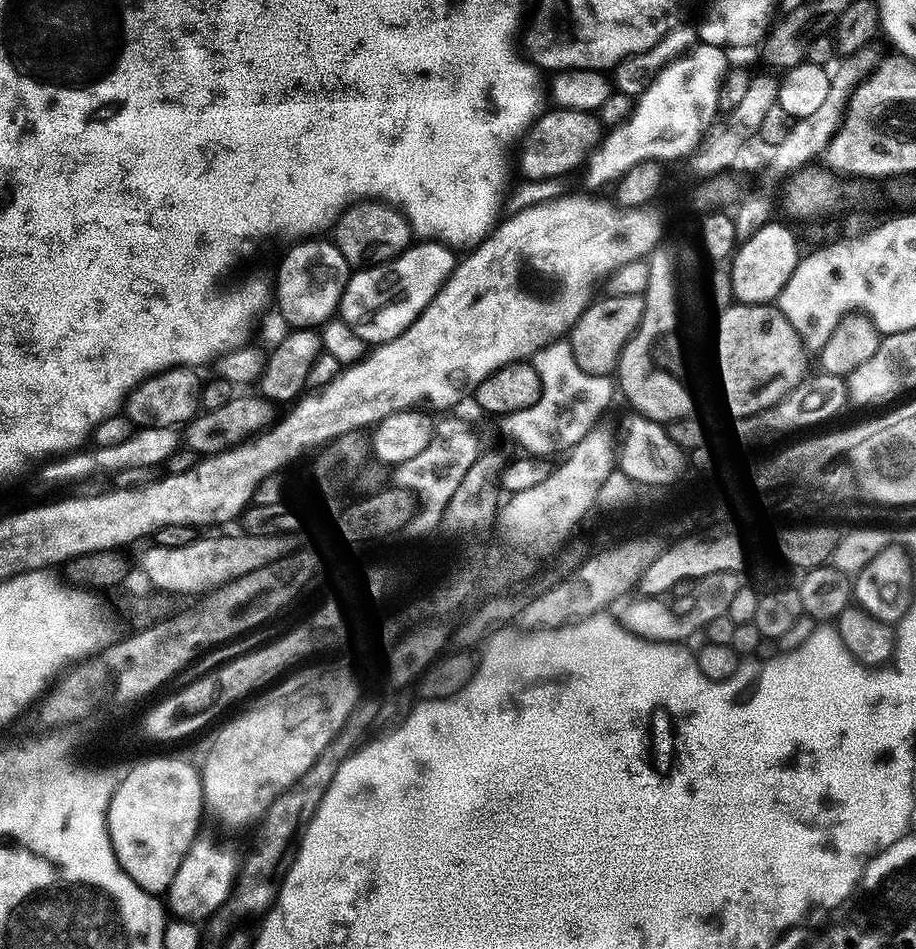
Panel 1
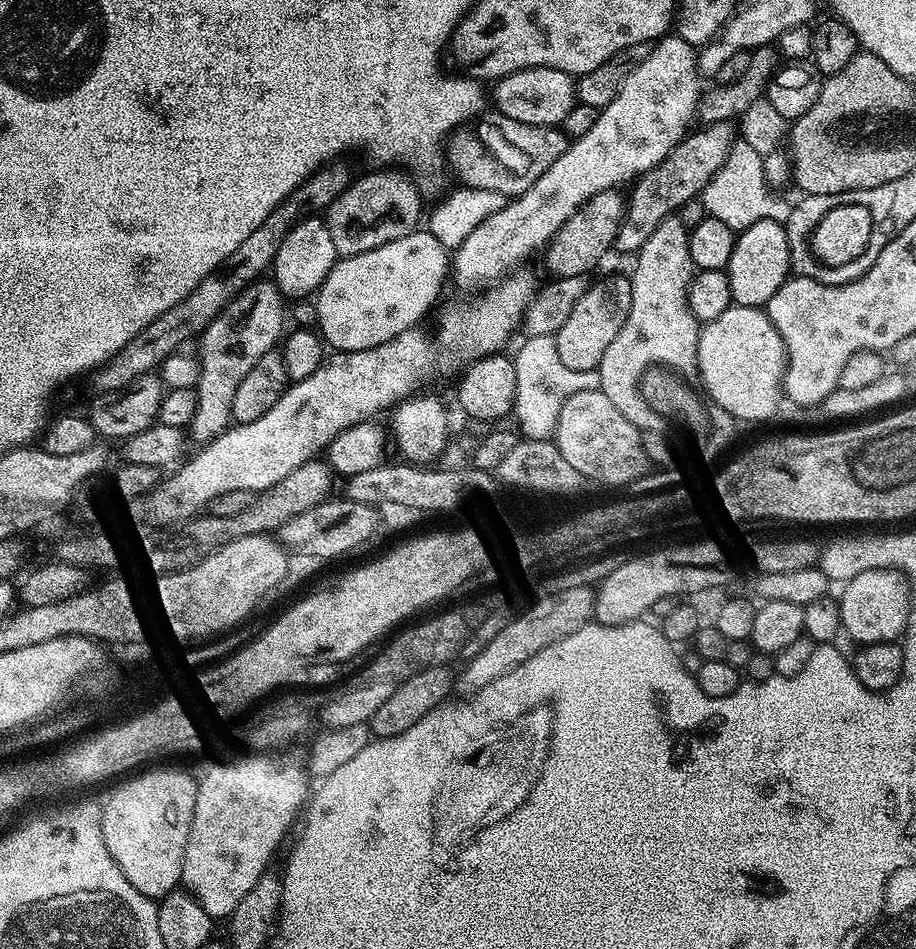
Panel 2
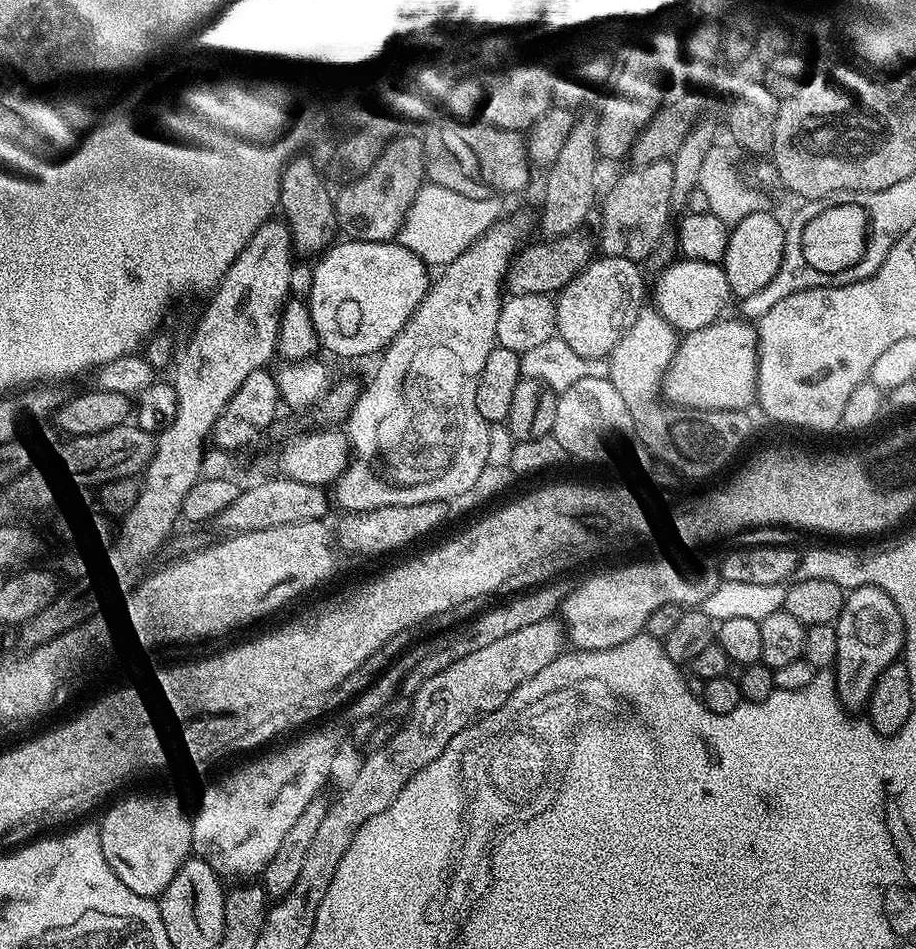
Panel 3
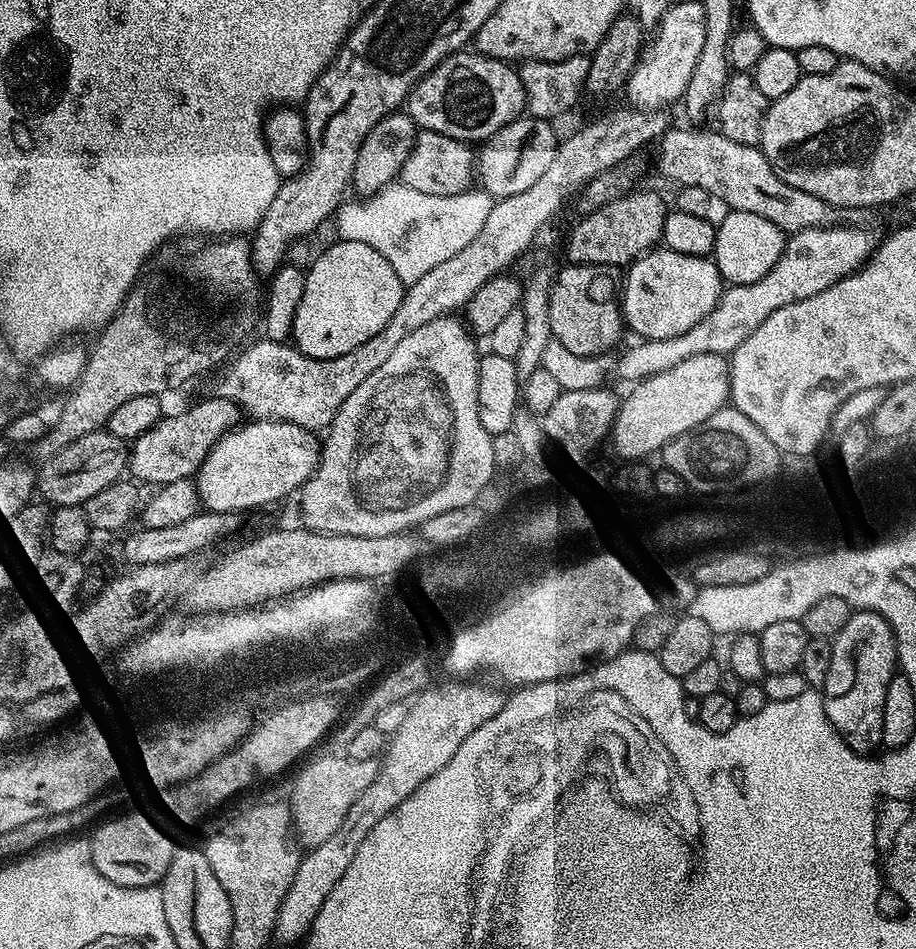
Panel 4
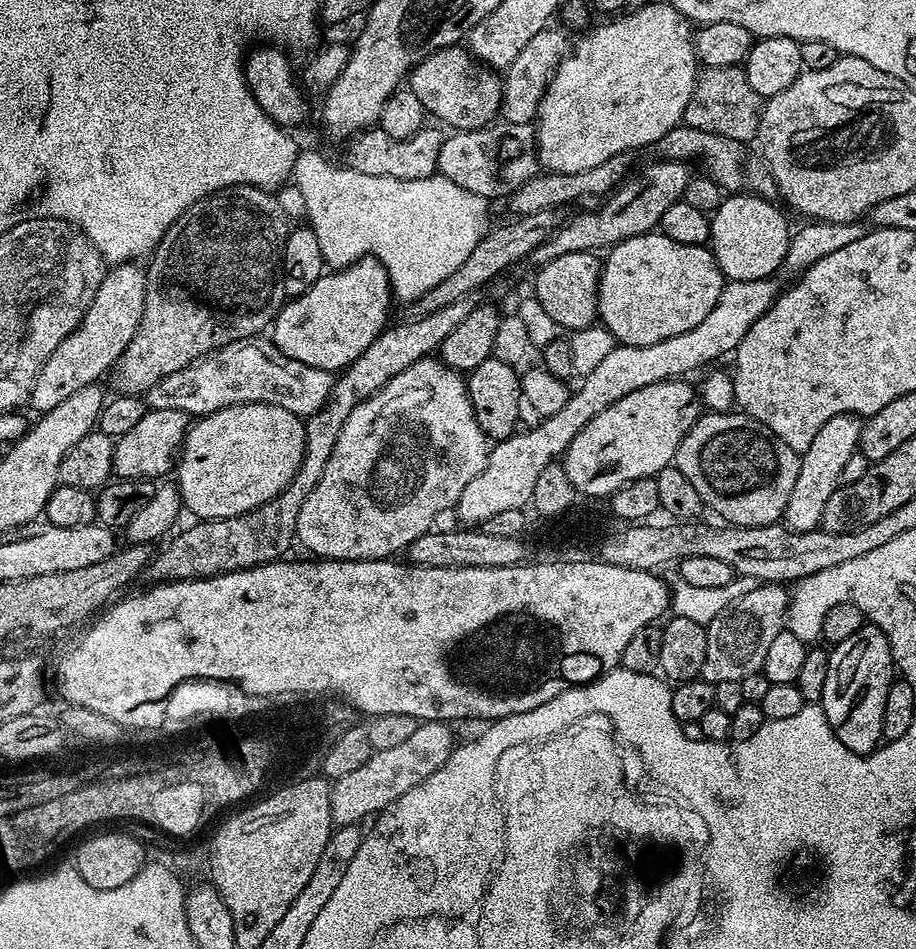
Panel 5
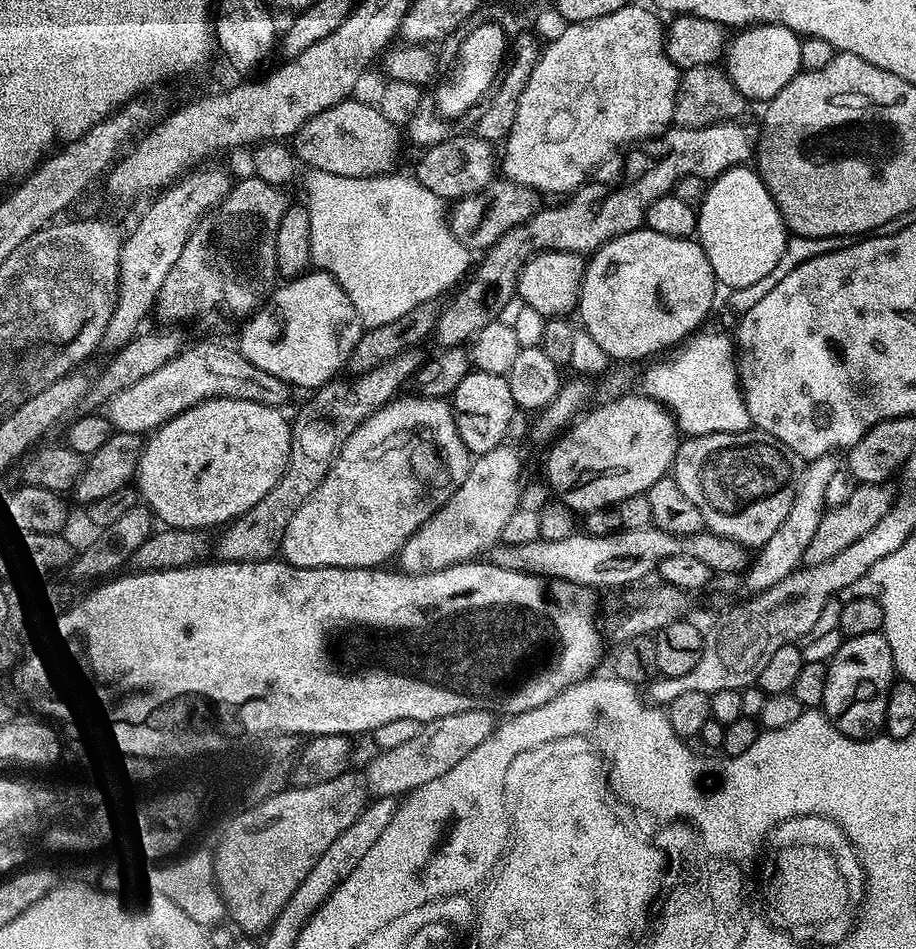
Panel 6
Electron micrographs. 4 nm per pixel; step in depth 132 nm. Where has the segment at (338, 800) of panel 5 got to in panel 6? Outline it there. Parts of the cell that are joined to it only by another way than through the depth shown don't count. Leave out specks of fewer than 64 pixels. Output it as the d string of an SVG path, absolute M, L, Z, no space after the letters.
M481 708L458 714L446 714L446 718L429 720L421 727L424 728L421 732L416 732L409 740L386 749L381 756L376 756L369 762L368 772L366 771L367 787L380 798L411 794L417 788L426 786L426 782L440 780L442 774L450 770L450 766L460 765L462 758L466 758L470 750L482 746L482 742L490 738L497 726L497 717Z

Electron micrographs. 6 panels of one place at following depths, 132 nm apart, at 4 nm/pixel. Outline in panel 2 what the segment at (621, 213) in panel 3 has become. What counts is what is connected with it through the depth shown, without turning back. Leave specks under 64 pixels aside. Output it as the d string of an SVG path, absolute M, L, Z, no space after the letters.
M733 121L714 122L689 131L670 154L658 166L654 166L649 172L643 172L631 185L632 193L627 193L624 221L618 230L618 238L614 245L615 251L635 254L654 234L658 222L662 222L667 216L679 213L683 204L697 199L704 187L714 178L718 170L726 162L730 154L732 144L738 139L738 128Z

